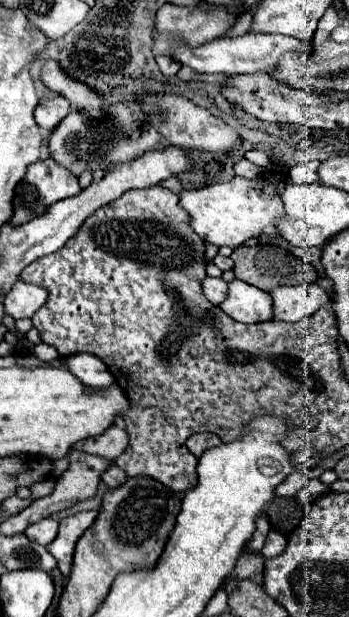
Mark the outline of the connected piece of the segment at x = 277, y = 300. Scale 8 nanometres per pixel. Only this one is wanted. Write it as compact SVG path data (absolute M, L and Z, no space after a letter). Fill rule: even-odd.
M319 285L277 287L269 295L273 299L273 319L285 323L297 323L329 301L329 293Z

